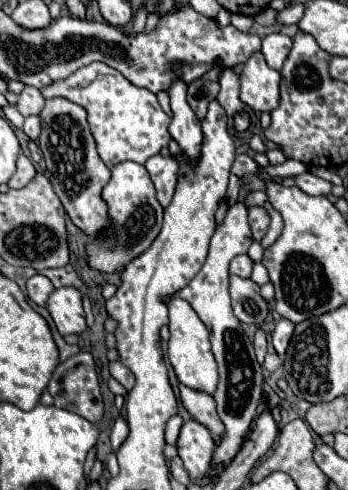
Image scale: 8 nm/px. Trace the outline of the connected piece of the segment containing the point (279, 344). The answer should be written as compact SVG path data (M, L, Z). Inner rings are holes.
M278 320L276 322L276 330L272 332L272 346L276 350L276 354L282 358L286 348L288 348L288 342L292 338L292 332L294 332L294 324L290 320Z

